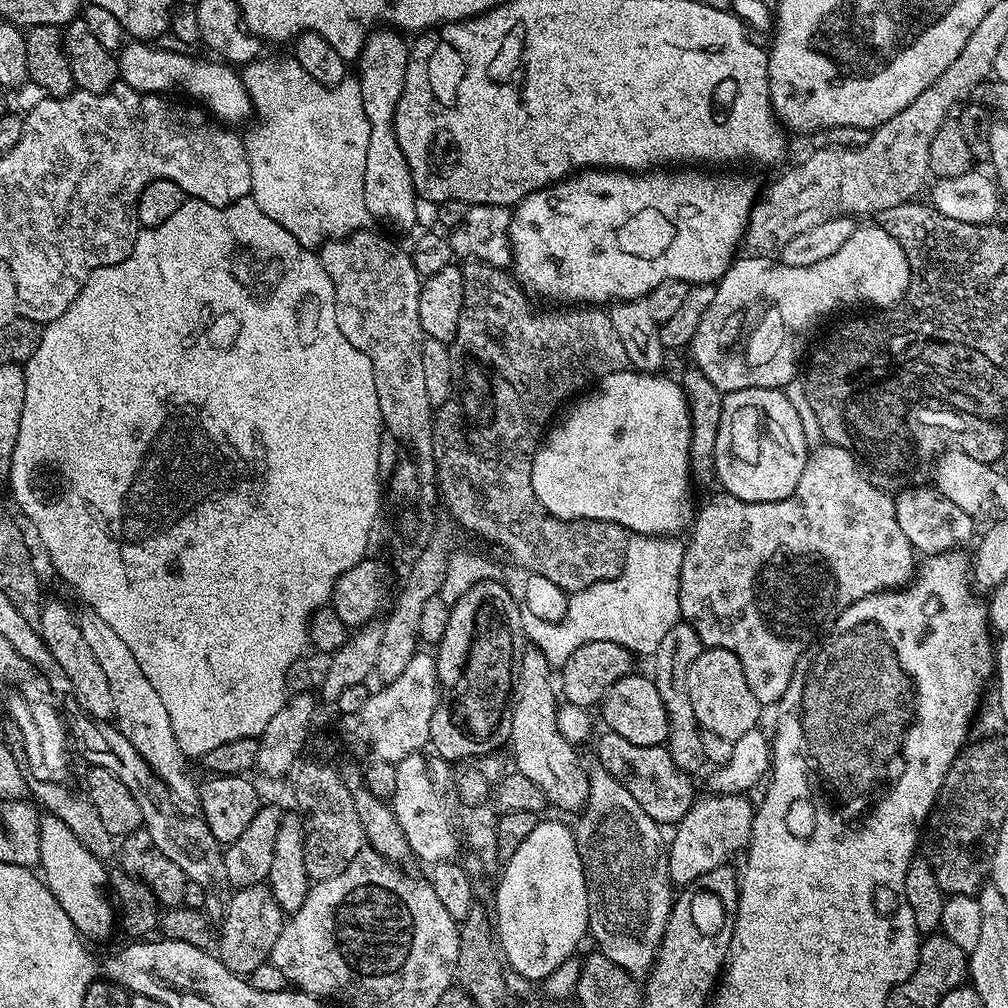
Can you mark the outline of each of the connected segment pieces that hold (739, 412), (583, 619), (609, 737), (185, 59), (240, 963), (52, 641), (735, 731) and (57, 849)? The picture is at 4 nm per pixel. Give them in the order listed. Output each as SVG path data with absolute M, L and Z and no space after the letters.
M747 388L724 393L714 476L727 495L740 498L744 492L746 502L778 502L792 496L809 451L798 411L784 390Z
M633 535L628 541L624 555L624 568L613 580L594 582L586 590L568 596L568 612L558 622L542 618L531 618L523 625L525 637L537 648L552 666L563 666L566 658L586 642L618 642L629 652L650 658L658 650L666 630L681 623L680 615L680 571L684 557L684 544L671 535Z
M601 731L600 741L596 744L596 756L599 767L605 768L630 794L634 794L634 802L650 814L661 826L675 826L681 818L691 810L698 792L692 789L693 777L684 772L674 762L674 758L664 746L634 746L634 742L626 742L622 734Z
M128 42L118 53L118 76L127 87L139 92L155 92L157 94L172 94L168 92L185 92L193 101L199 102L217 121L228 126L240 126L244 119L249 119L252 112L252 99L244 85L241 73L235 67L221 62L216 58L199 60L196 56L187 56L184 52L171 52L168 48L152 48L148 42Z
M267 883L235 889L228 899L227 908L218 926L220 949L218 955L225 966L237 976L248 977L258 966L269 963L274 942L282 934L286 913L278 906Z
M45 599L40 609L38 627L40 635L44 637L44 643L52 651L54 658L58 658L62 670L66 670L66 678L70 678L71 695L76 696L77 702L80 703L79 711L95 720L111 721L116 711L114 697L110 694L110 682L106 679L102 666L98 666L98 658L94 658L90 646L86 646L86 640L82 638L78 616L62 601Z
M705 647L688 667L688 689L690 706L694 706L694 718L703 731L734 741L742 738L746 730L754 730L761 723L762 706L758 698L750 694L746 674L742 674L742 662L738 662L730 650Z
M48 814L42 820L42 836L45 841L52 840L52 880L50 879L50 887L55 896L60 897L60 905L62 910L66 910L66 914L70 914L70 922L74 922L77 932L81 936L92 940L104 940L112 932L112 927L117 927L118 912L114 907L113 897L110 895L110 876L108 880L108 872L105 861L100 860L94 854L90 854L90 850L86 850L86 846L82 846L82 842L78 842L78 838L70 830L70 826L66 826L66 822L62 822L57 816Z

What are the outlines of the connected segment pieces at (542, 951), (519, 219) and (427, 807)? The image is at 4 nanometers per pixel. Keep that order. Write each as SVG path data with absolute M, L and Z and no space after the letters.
M556 820L536 823L526 842L514 850L503 868L496 888L496 920L494 916L499 951L511 971L522 974L529 982L543 982L564 960L573 959L572 951L588 936L588 891L573 829Z
M684 166L679 170L645 170L639 174L623 170L590 168L566 176L557 184L548 184L544 188L539 188L515 205L512 214L508 237L512 243L512 264L514 269L516 268L515 279L529 293L537 297L540 295L548 300L568 300L564 302L572 306L608 306L622 300L647 298L654 290L654 286L662 286L662 282L667 280L684 280L689 286L719 281L727 268L732 265L733 260L737 259L736 247L741 247L752 207L758 203L758 192L756 196L756 184L748 176L711 176L708 172L711 171L697 170L692 166Z
M420 754L407 756L396 763L396 773L394 774L394 794L390 797L392 812L398 818L398 826L402 826L402 834L406 834L406 842L410 846L412 856L415 859L425 860L428 866L442 862L443 860L451 860L457 854L456 840L458 844L458 834L454 829L454 822L448 818L448 812L444 809L444 804L440 801L438 785L432 776L426 771L425 757Z

